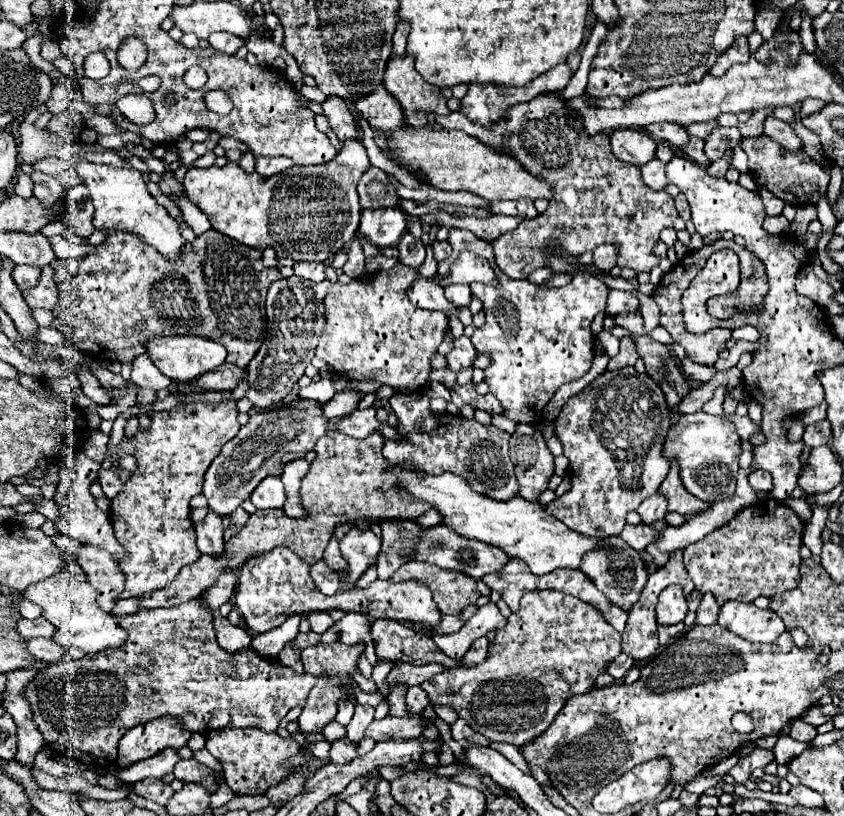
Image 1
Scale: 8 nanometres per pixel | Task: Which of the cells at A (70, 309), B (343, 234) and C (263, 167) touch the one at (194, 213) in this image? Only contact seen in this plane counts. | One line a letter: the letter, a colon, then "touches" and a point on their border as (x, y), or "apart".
A: touches (203, 233)
B: touches (200, 211)
C: apart

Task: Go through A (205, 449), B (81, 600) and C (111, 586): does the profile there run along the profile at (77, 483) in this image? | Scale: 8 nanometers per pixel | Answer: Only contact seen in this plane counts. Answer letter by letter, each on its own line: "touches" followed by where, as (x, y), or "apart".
A: touches (116, 538)
B: apart
C: touches (103, 548)

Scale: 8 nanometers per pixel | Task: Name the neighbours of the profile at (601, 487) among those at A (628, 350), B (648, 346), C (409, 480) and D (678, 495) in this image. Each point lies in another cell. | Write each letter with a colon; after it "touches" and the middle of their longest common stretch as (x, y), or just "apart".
A: touches (619, 369)
B: touches (652, 379)
C: touches (566, 525)
D: touches (665, 477)

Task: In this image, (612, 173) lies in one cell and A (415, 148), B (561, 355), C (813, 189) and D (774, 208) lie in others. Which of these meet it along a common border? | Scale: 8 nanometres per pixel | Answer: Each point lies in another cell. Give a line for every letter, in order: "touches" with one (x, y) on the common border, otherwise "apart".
A: touches (532, 173)
B: touches (500, 268)
C: apart
D: apart

